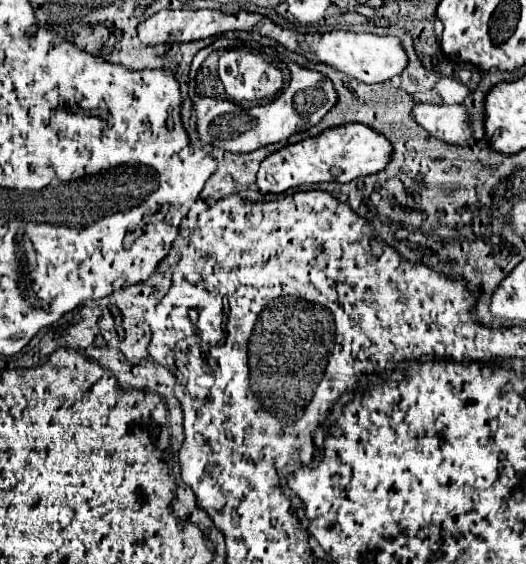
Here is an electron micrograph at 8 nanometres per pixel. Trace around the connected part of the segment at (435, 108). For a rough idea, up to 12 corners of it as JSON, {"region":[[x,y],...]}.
{"region":[[416,104],[418,126],[438,140],[464,144],[468,114],[460,104]]}

